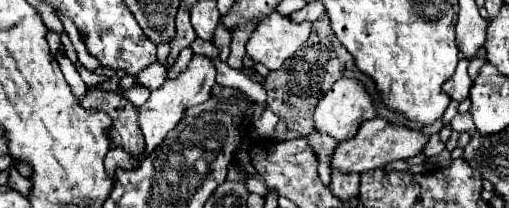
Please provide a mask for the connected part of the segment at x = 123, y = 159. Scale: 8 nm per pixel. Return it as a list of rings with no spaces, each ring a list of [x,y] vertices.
[[[114,147],[108,151],[108,155],[104,157],[104,167],[106,167],[106,173],[110,177],[114,177],[114,171],[116,169],[132,169],[134,161],[128,153],[124,153],[122,147]]]

